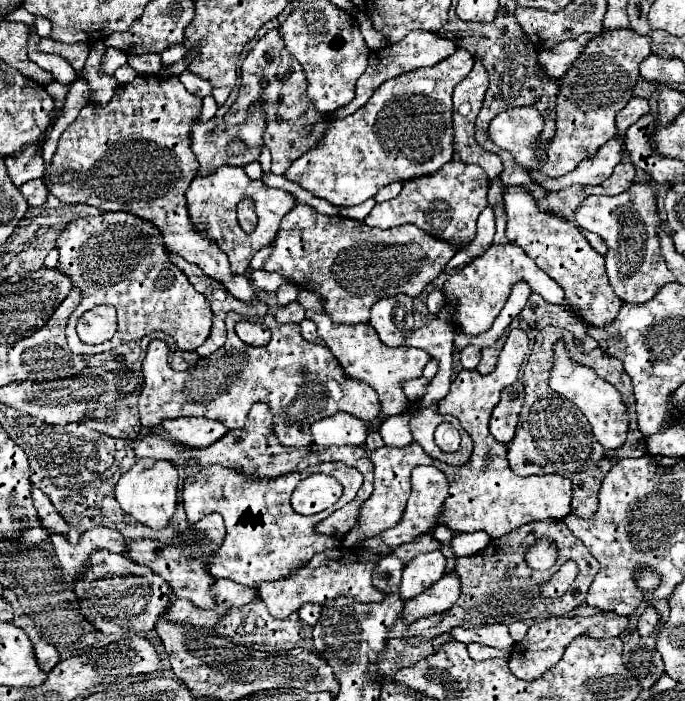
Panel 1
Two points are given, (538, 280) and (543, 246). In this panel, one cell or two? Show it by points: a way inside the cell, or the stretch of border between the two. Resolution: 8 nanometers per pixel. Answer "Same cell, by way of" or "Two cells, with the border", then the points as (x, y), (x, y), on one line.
Two cells, with the border (509, 242), (521, 247), (525, 254), (532, 258), (533, 262), (548, 277), (551, 277), (562, 287), (565, 293), (565, 302), (568, 302), (569, 306)

